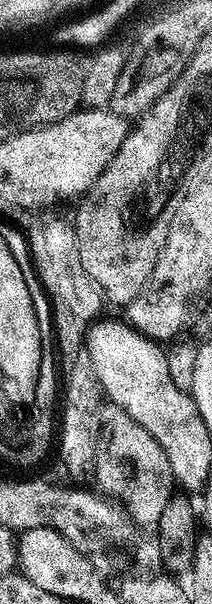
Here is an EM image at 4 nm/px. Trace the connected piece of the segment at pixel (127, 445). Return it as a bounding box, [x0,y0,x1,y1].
[94,402,174,525]

